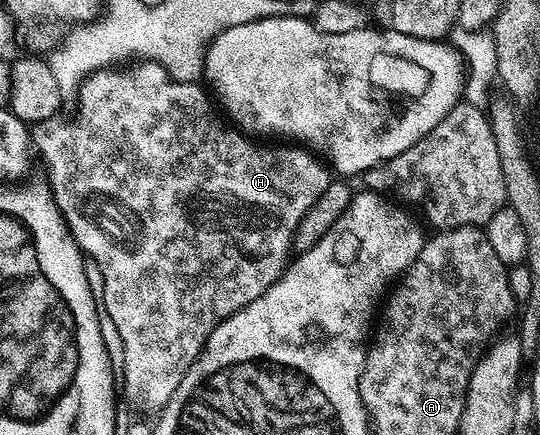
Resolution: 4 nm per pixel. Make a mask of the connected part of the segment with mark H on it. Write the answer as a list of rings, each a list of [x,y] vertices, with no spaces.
[[[142,62],[137,66],[104,68],[89,76],[81,86],[78,97],[80,113],[77,114],[76,120],[60,120],[61,118],[43,120],[30,132],[30,140],[35,151],[37,148],[44,159],[44,168],[48,171],[46,183],[52,189],[54,202],[64,216],[68,229],[72,231],[76,245],[91,263],[92,260],[96,263],[95,271],[104,283],[103,300],[106,302],[106,310],[110,314],[110,319],[114,321],[114,327],[118,329],[118,335],[122,337],[125,370],[123,391],[129,392],[138,403],[145,404],[153,410],[159,410],[170,402],[186,370],[190,370],[190,366],[200,356],[208,335],[223,320],[230,318],[250,302],[254,302],[254,298],[266,294],[268,287],[281,276],[290,260],[288,252],[290,253],[292,248],[292,233],[302,222],[306,210],[310,210],[310,206],[314,206],[314,202],[322,198],[322,190],[326,190],[330,183],[329,169],[323,163],[320,165],[316,161],[319,159],[309,149],[303,146],[260,149],[252,141],[255,139],[249,138],[231,123],[223,124],[220,121],[221,113],[219,111],[216,113],[212,109],[213,101],[209,93],[203,87],[200,89],[200,86],[196,82],[171,79],[160,64],[151,62]]]

